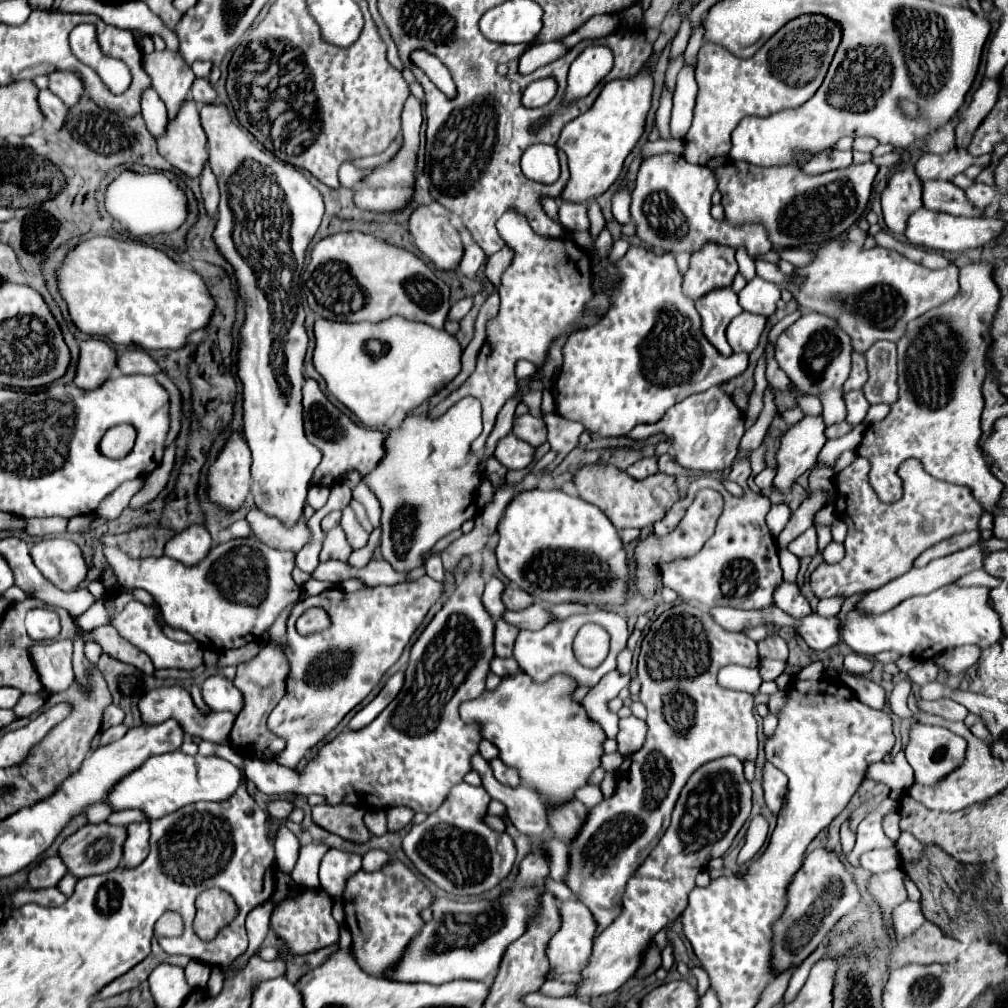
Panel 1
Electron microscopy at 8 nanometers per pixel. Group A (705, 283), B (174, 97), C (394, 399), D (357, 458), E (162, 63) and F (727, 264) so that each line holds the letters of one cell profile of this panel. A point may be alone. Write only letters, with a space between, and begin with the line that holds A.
A F
B E
C
D

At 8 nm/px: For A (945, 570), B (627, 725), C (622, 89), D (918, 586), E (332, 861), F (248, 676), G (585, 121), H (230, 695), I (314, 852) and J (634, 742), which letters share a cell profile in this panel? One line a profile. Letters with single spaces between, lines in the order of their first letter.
A D
B J
C G
E
F
H
I

